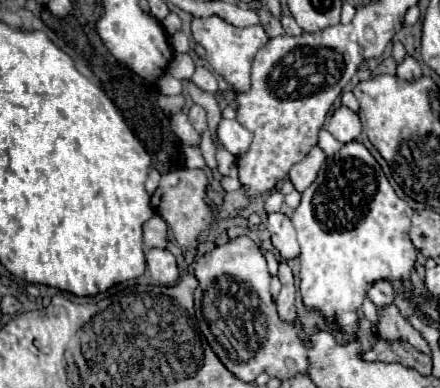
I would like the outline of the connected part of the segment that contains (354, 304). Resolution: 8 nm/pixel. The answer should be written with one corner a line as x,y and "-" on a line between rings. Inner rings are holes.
353,140
341,146
341,150
333,156
327,168
321,168
315,182
301,194
301,204
291,216
297,240
301,246
301,296
305,306
321,310
323,316
333,316
333,330
345,330
349,334
357,332
359,306
365,298
367,286
375,280
395,280
407,276
407,272
415,266
415,246
409,240
413,210
401,200
385,178
381,166
371,156
371,152
363,146
361,140

